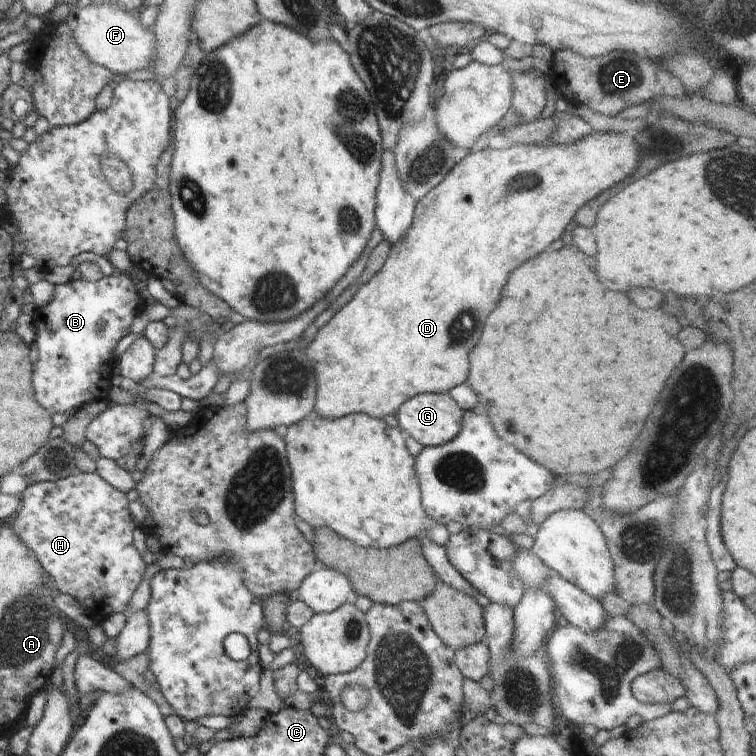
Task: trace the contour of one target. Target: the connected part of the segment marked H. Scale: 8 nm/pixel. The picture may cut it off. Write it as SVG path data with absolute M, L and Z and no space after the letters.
M96 472L32 483L20 499L21 509L10 525L55 580L59 592L84 604L90 616L104 619L112 612L126 614L128 601L147 567L132 543L135 525L126 493L110 486Z

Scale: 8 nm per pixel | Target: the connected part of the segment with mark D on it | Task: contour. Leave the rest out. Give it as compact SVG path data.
M595 130L588 136L570 144L556 144L549 141L536 145L512 144L503 149L487 147L478 152L468 152L456 166L450 169L440 184L437 184L426 196L417 201L408 234L401 241L392 245L382 268L356 291L352 300L340 308L325 326L318 329L312 343L307 346L307 349L304 349L314 365L318 382L318 398L316 398L314 414L322 414L326 418L333 419L353 413L368 413L374 418L384 419L384 416L388 416L388 414L396 416L400 405L417 394L448 393L450 388L463 382L466 383L469 375L470 351L474 348L474 344L478 344L486 316L498 306L498 298L508 280L508 274L516 266L520 266L526 260L530 260L532 256L540 254L552 241L560 239L568 223L572 222L576 214L581 213L581 206L585 206L589 200L600 193L610 191L616 187L616 184L624 184L624 180L628 180L638 170L638 166L641 164L641 154L641 146L634 136L614 132L602 133Z

